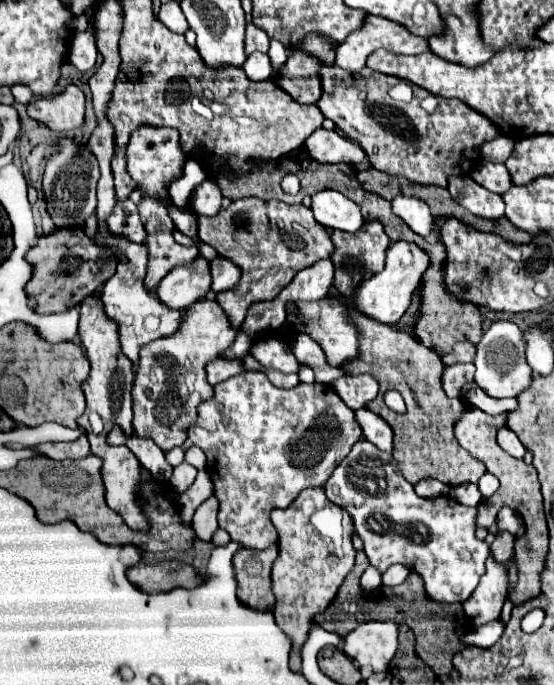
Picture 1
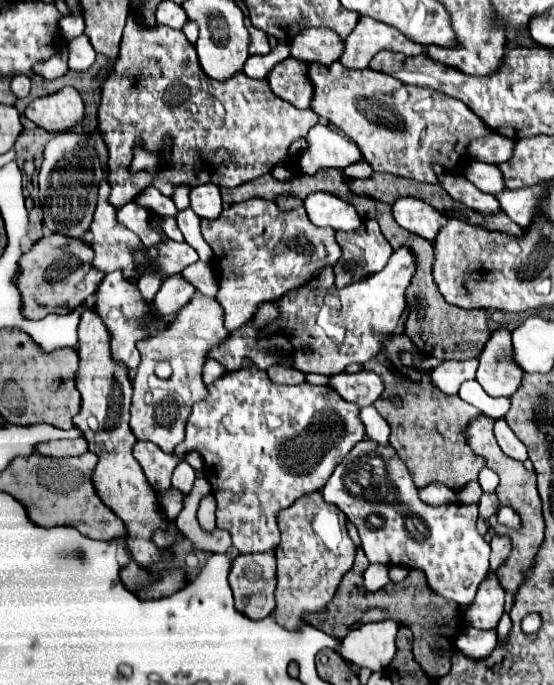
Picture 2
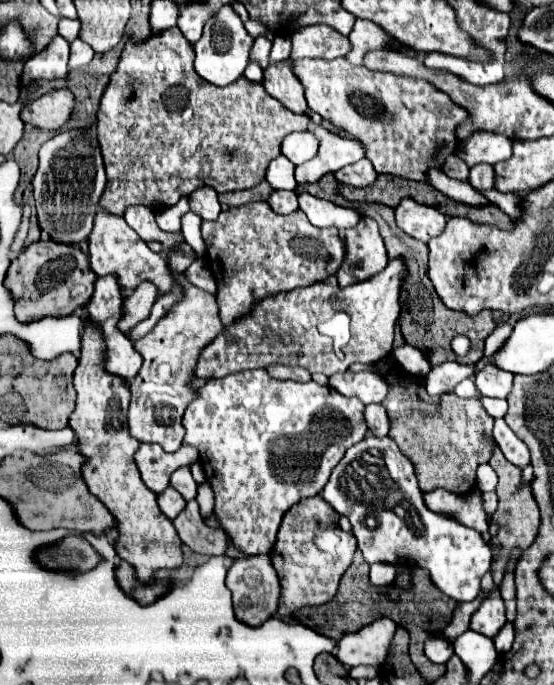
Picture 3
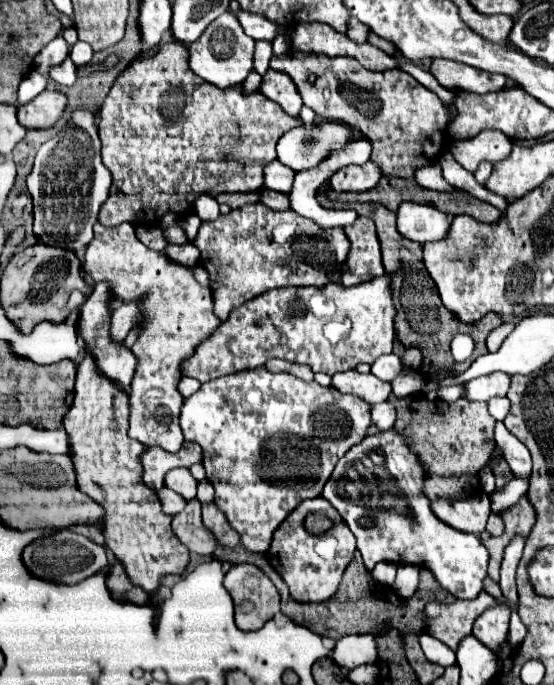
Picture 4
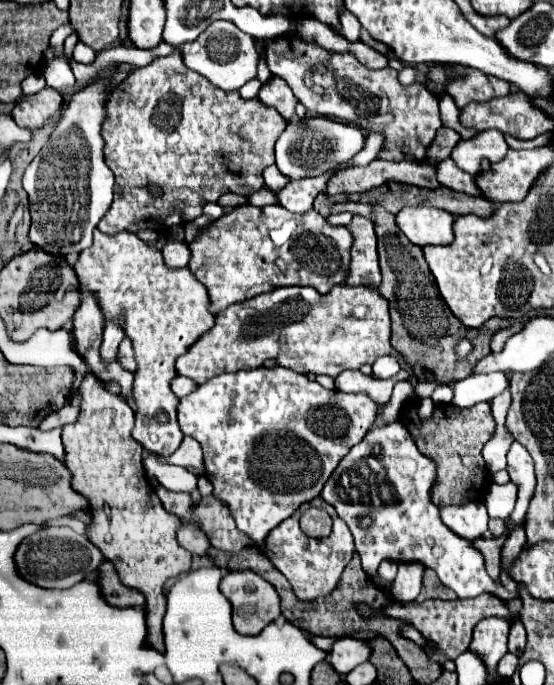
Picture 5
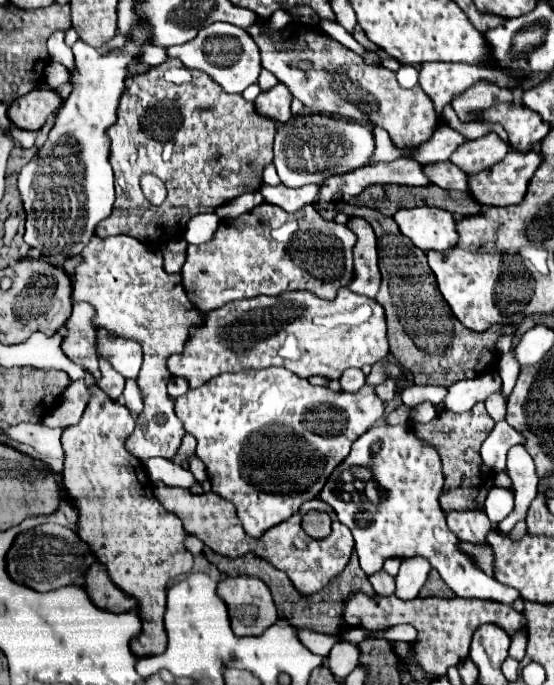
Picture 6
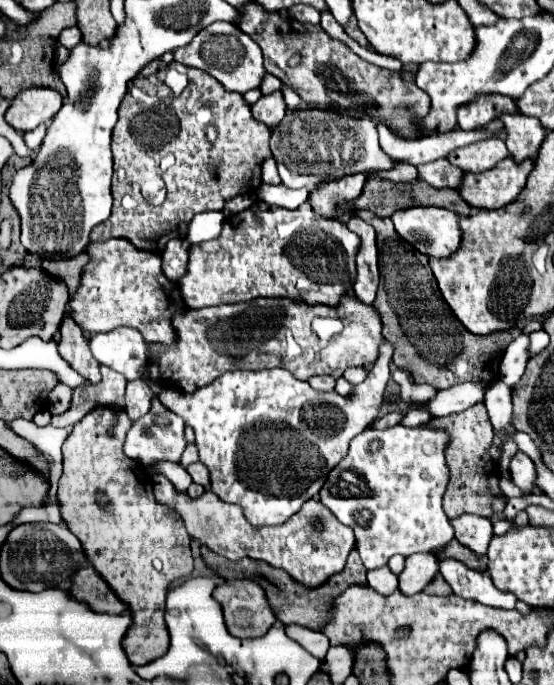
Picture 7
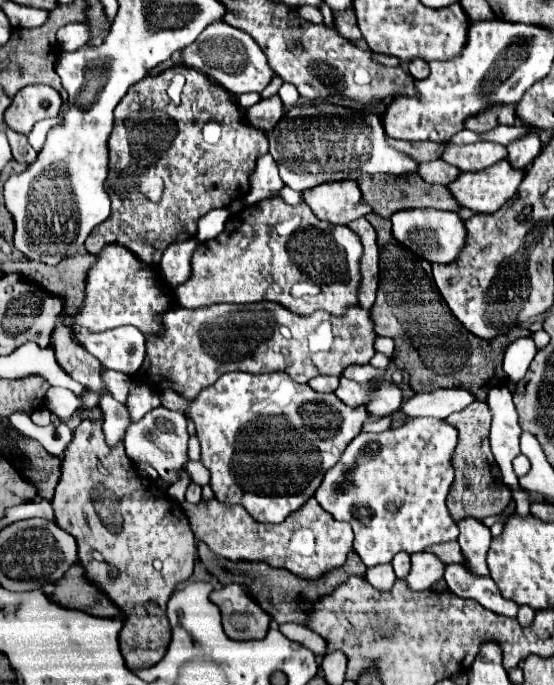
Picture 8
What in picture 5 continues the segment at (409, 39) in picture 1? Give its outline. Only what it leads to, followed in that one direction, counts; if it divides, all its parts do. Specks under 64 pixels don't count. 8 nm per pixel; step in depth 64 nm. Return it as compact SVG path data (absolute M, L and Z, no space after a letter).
M344 10L342 14L342 34L348 38L348 40L360 40L360 32L362 32L362 24L358 22L356 16L352 16L348 10Z

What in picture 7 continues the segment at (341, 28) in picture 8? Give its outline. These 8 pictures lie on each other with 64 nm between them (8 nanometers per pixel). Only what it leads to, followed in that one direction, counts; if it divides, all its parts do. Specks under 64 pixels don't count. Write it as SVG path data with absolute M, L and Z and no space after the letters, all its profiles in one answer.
M352 18L346 26L344 26L344 30L346 30L346 34L350 36L350 38L354 38L358 44L365 48L370 48L370 44L368 40L366 39L366 36L362 34L362 30L358 28L358 24L356 24L356 18Z

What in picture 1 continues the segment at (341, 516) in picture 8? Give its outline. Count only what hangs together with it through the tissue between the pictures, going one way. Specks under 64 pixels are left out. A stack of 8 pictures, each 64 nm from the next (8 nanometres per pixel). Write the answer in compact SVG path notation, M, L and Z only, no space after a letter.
M364 438L358 440L350 450L350 454L334 468L332 476L324 484L324 490L328 500L344 506L344 510L352 516L356 532L364 542L364 552L370 564L380 572L386 572L390 564L406 566L408 570L422 576L428 598L440 604L464 602L478 586L478 580L484 574L484 562L490 554L490 546L484 540L476 540L474 536L476 508L462 506L450 496L440 496L434 500L420 498L414 492L414 486L408 480L404 480L404 476L398 472L392 454L380 452L374 444L370 444Z

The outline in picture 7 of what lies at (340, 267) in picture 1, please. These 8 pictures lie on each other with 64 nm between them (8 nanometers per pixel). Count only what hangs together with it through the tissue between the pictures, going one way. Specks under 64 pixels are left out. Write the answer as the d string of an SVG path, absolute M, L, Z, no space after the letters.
M352 216L346 224L348 224L350 230L354 230L360 236L360 250L358 250L358 256L356 256L358 276L356 276L352 290L364 304L372 304L374 298L376 298L378 284L380 284L376 234L374 234L374 228L358 216Z

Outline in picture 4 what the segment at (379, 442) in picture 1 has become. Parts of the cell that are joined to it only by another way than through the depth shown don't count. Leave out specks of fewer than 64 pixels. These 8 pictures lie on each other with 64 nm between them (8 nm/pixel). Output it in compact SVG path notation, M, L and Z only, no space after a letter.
M380 402L380 404L374 404L372 406L372 424L378 428L378 432L386 432L394 426L394 420L396 420L397 413L394 410L394 406L388 402Z

